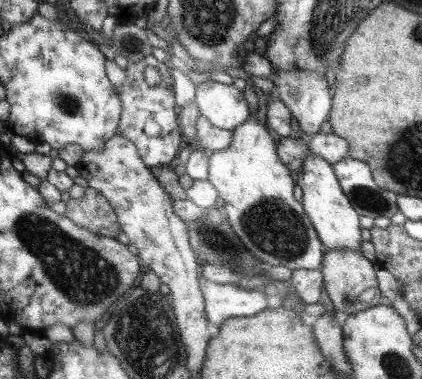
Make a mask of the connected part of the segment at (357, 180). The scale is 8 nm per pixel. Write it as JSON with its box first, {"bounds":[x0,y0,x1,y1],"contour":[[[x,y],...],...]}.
{"bounds":[334,156,398,219],"contour":[[[348,156],[337,162],[334,169],[344,194],[359,207],[360,215],[391,219],[398,212],[398,195],[376,184],[367,163]]]}

